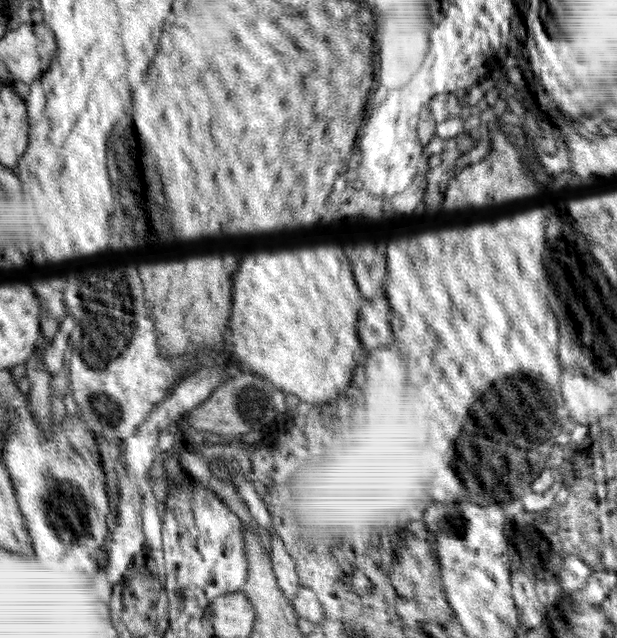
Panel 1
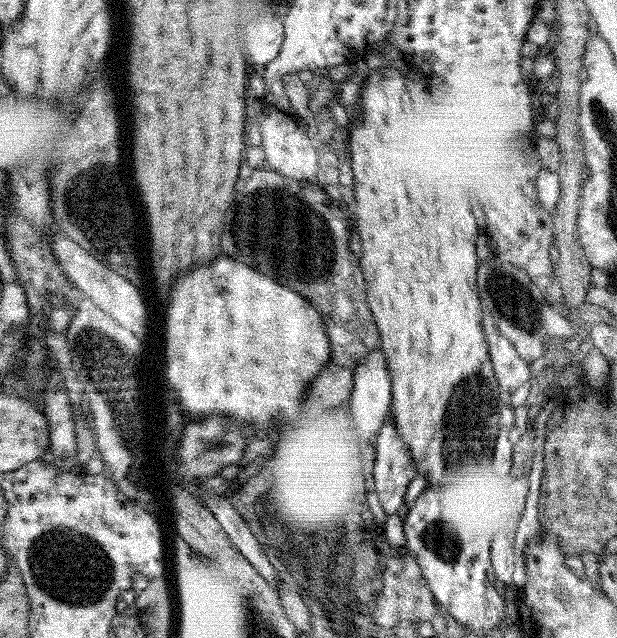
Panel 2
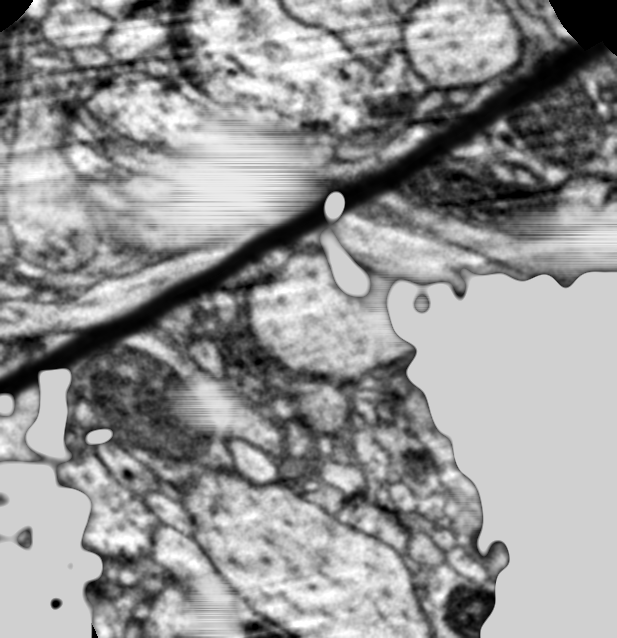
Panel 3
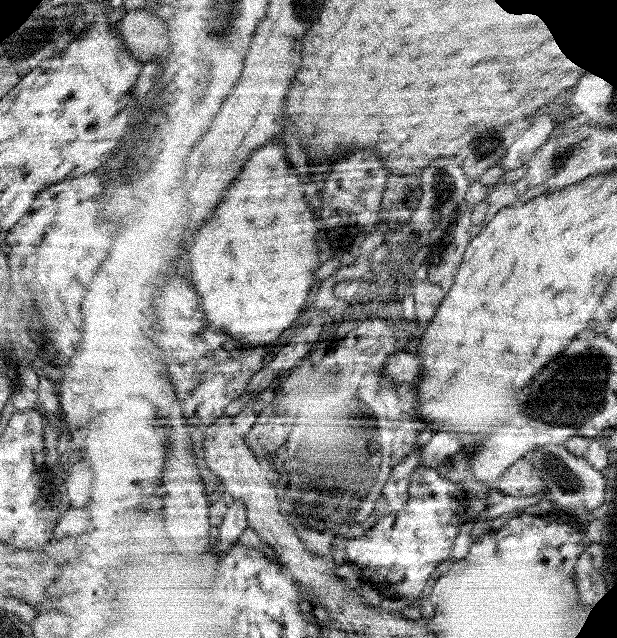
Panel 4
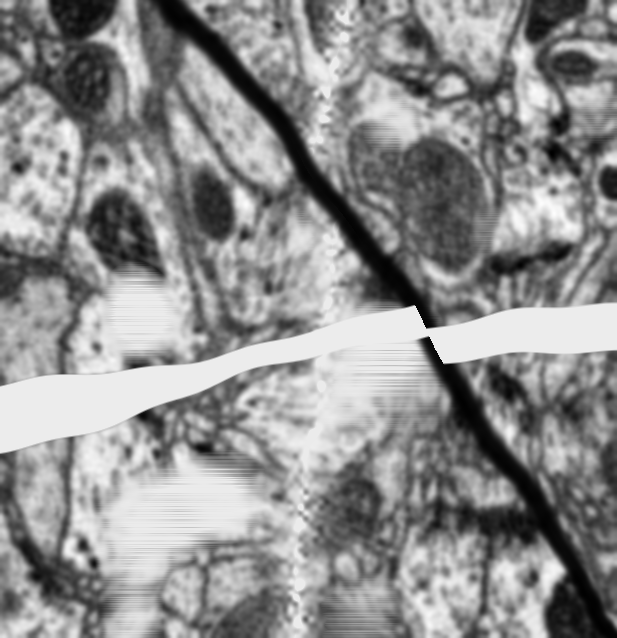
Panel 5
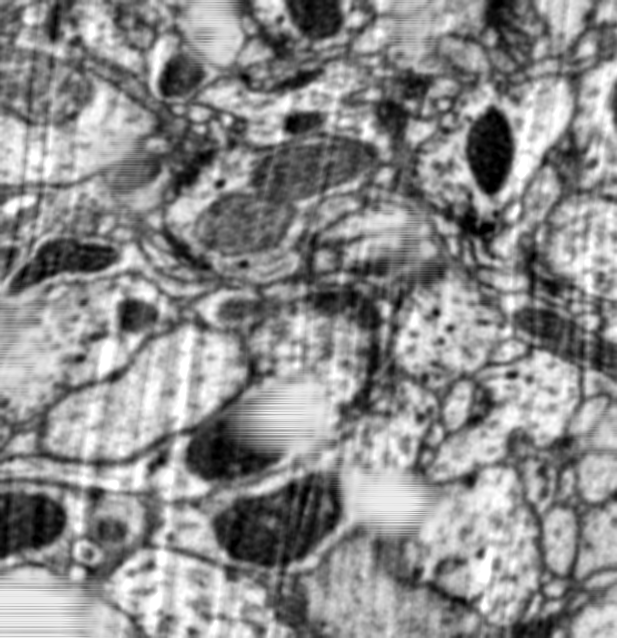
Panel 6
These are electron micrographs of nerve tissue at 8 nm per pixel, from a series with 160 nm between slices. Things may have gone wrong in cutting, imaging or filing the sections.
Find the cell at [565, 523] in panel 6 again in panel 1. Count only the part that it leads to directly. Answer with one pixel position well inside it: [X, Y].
[233, 617]

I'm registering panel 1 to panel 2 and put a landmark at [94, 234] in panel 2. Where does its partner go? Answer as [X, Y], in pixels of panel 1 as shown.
[124, 195]

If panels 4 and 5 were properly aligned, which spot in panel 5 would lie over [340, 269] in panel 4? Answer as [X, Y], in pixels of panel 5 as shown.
[298, 104]

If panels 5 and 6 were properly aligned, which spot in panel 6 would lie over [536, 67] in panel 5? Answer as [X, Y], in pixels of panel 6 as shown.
[181, 85]

